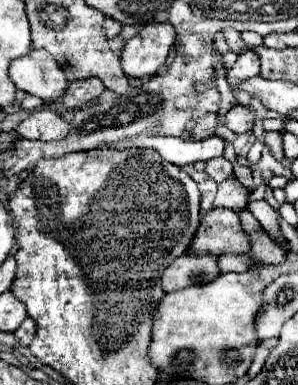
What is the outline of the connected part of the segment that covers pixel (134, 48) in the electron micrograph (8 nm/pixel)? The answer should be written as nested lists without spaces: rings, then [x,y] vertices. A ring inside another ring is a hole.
[[[148,23],[138,35],[126,41],[120,65],[126,77],[146,79],[156,73],[166,63],[166,57],[174,45],[176,31],[170,23]]]

